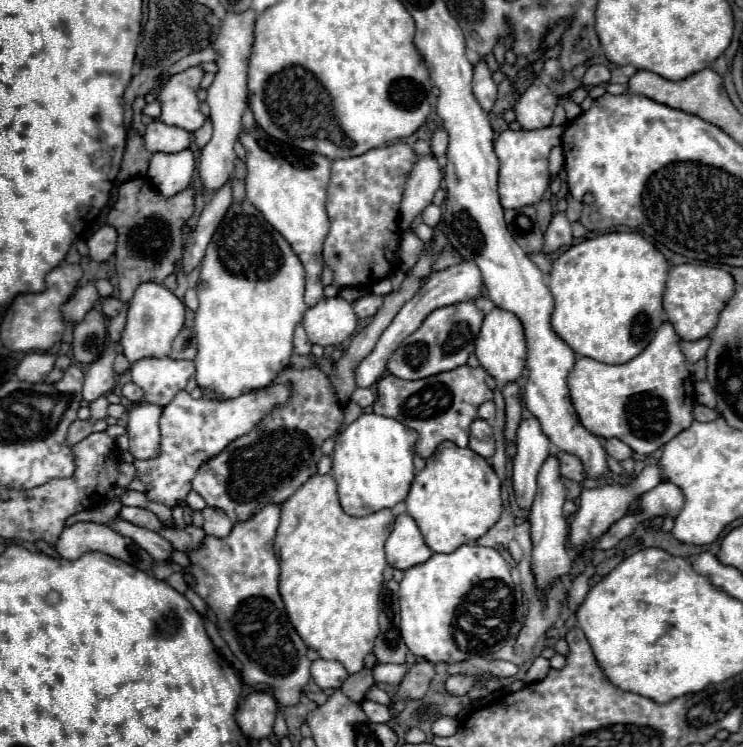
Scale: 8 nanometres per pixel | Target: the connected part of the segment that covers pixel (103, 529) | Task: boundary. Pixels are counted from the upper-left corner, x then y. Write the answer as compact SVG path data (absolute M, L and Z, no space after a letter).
M77 522L65 528L59 542L55 544L55 550L65 560L77 560L85 552L97 550L123 560L143 572L151 572L153 568L153 558L141 546L137 546L137 542L121 536L105 524L95 522Z

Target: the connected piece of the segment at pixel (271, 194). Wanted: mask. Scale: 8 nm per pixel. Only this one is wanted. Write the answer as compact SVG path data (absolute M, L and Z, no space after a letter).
M255 126L255 132L241 134L247 148L247 200L261 210L265 220L289 242L307 272L305 302L315 306L323 298L323 242L329 232L329 218L325 212L325 188L331 174L331 160L321 154L311 154L277 142Z

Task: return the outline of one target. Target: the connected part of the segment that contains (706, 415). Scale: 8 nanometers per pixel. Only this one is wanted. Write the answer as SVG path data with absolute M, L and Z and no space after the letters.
M697 404L695 408L693 408L693 418L697 420L697 422L711 422L711 420L715 420L719 414L717 414L717 410L713 410L713 408L707 408L707 406L701 406L701 404Z

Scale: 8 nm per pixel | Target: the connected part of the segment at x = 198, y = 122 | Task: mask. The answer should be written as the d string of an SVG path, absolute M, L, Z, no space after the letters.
M195 66L171 76L161 86L161 94L159 94L159 100L163 102L161 120L165 124L179 126L187 132L195 132L197 128L203 126L205 116L201 114L199 98L195 96L203 74L205 72Z

